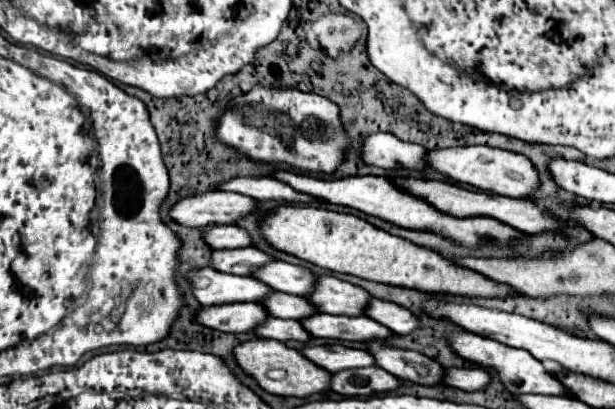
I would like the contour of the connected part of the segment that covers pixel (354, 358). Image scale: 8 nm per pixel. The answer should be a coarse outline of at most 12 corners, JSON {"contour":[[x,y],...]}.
{"contour":[[341,344],[307,346],[317,366],[339,372],[377,366],[367,350]]}

